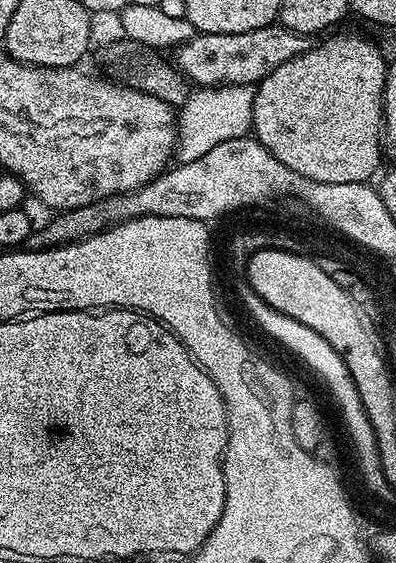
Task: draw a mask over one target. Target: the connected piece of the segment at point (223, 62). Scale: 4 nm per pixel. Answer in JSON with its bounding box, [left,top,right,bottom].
[173,24,312,87]

